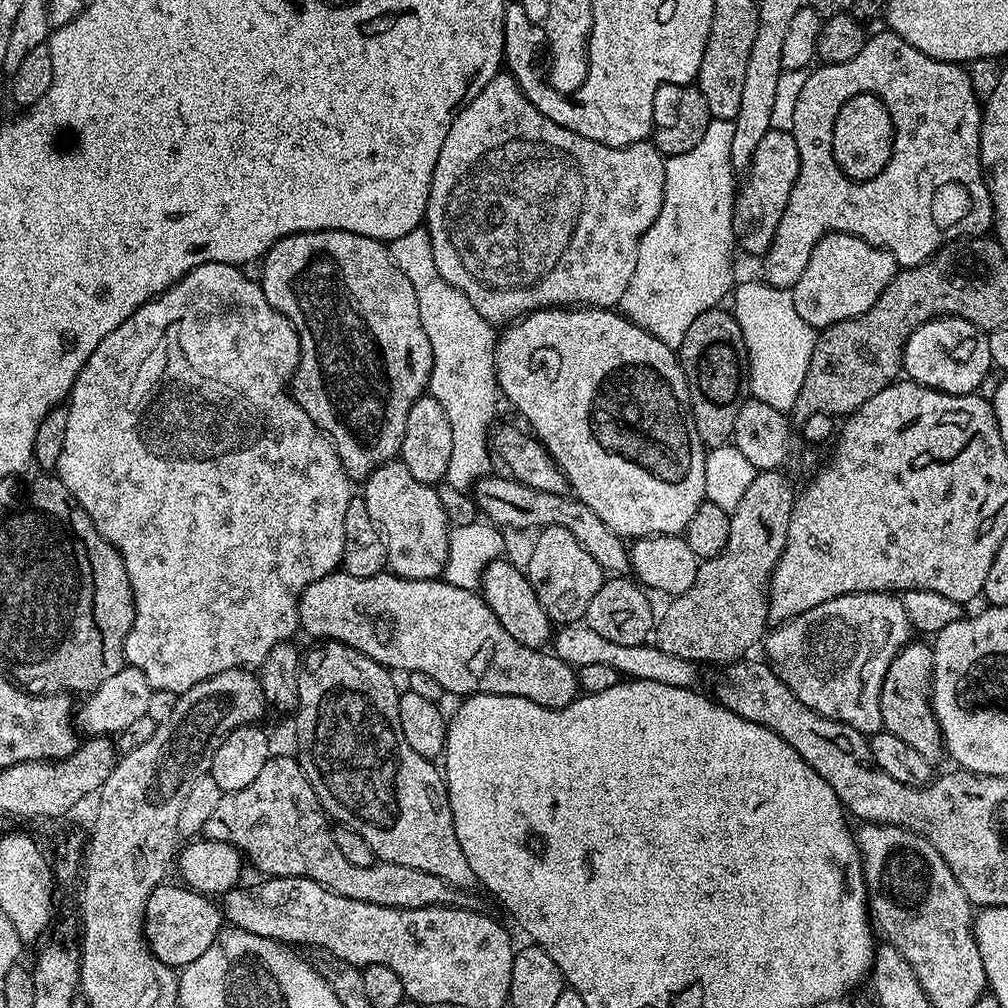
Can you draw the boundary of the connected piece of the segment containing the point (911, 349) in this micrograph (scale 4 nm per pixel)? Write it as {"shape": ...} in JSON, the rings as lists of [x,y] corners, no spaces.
{"shape":[[[938,316],[935,320],[927,320],[910,334],[904,344],[902,368],[907,379],[915,384],[946,394],[967,396],[975,393],[988,372],[993,371],[990,342],[985,329],[966,322],[961,316]]]}

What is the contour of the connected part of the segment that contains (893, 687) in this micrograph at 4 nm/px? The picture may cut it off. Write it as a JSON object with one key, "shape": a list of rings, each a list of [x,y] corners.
{"shape":[[[909,642],[900,649],[900,653],[890,662],[886,678],[882,682],[880,709],[882,710],[883,731],[898,734],[902,742],[914,746],[922,758],[939,761],[944,752],[944,740],[940,736],[940,727],[932,713],[930,685],[932,682],[932,644]]]}

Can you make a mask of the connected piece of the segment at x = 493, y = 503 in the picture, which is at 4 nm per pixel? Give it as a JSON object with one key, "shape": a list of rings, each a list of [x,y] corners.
{"shape":[[[489,474],[480,479],[474,489],[476,507],[481,513],[484,512],[489,521],[501,530],[508,528],[532,528],[539,530],[550,526],[562,526],[582,542],[582,546],[589,551],[594,562],[603,568],[608,574],[624,574],[632,567],[630,548],[617,532],[610,530],[586,502],[576,499],[575,495],[569,494],[546,494],[546,490],[534,490],[522,482],[512,479],[507,474]]]}

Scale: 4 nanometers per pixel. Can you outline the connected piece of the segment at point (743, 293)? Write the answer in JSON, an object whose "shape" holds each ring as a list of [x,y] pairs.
{"shape":[[[762,280],[744,282],[737,286],[734,292],[732,313],[739,324],[739,329],[742,330],[743,341],[746,342],[749,393],[753,399],[766,402],[774,409],[783,412],[791,411],[798,398],[798,392],[802,388],[802,381],[806,378],[810,356],[816,348],[816,330],[799,317],[789,289],[774,287]]]}

